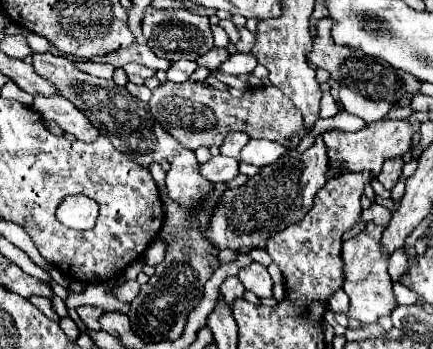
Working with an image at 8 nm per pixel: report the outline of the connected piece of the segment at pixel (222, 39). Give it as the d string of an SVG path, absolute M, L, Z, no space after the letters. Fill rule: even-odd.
M219 25L211 26L214 46L218 48L226 48L230 43L230 40L226 32Z

